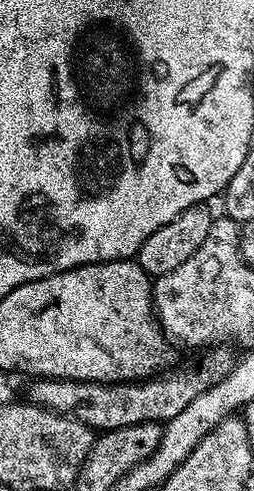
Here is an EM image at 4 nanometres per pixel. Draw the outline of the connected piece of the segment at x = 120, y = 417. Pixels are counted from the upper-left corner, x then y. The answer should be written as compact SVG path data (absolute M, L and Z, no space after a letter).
M216 347L208 353L193 369L180 369L177 373L164 371L159 375L153 375L147 379L139 381L117 381L109 383L107 381L57 381L50 377L41 377L33 380L33 385L28 389L27 400L31 404L50 409L54 413L62 413L65 417L72 417L75 421L80 421L84 425L89 425L94 431L107 431L118 427L130 427L138 423L150 423L159 421L161 423L174 419L178 411L183 411L189 406L192 399L197 398L207 388L214 387L219 380L223 379L234 366L234 356L228 347Z

